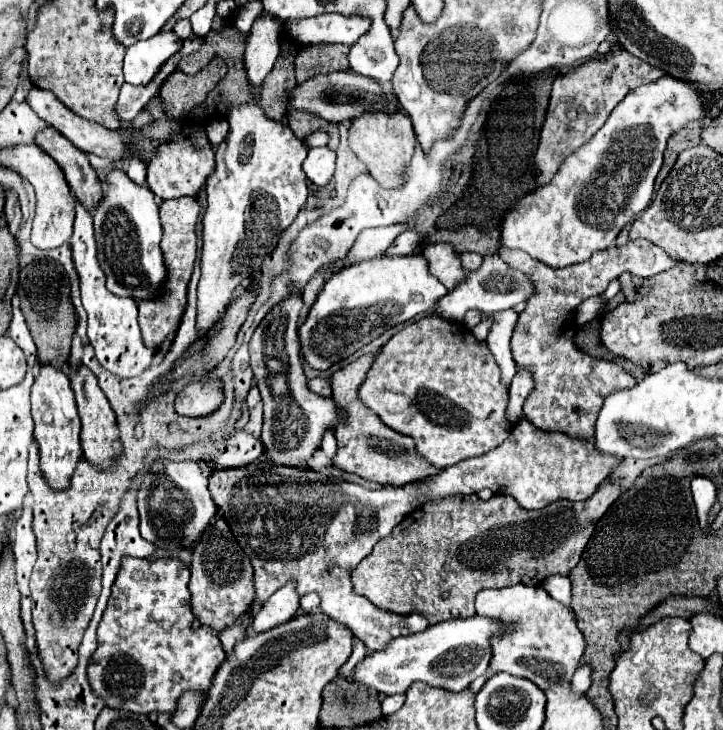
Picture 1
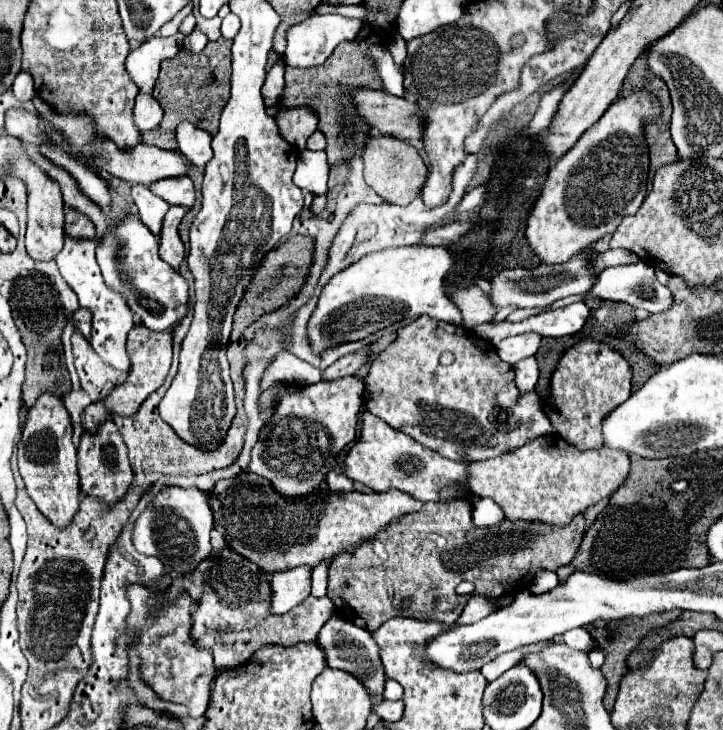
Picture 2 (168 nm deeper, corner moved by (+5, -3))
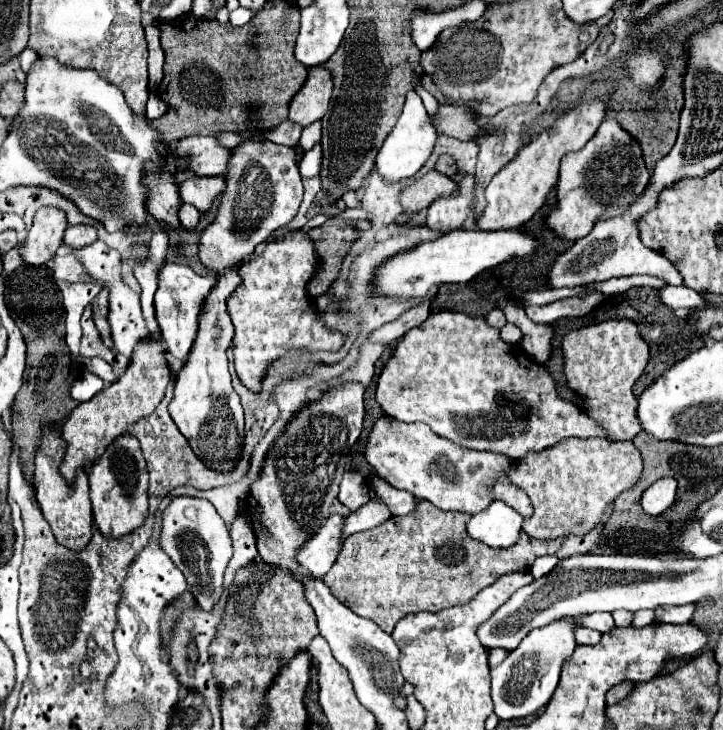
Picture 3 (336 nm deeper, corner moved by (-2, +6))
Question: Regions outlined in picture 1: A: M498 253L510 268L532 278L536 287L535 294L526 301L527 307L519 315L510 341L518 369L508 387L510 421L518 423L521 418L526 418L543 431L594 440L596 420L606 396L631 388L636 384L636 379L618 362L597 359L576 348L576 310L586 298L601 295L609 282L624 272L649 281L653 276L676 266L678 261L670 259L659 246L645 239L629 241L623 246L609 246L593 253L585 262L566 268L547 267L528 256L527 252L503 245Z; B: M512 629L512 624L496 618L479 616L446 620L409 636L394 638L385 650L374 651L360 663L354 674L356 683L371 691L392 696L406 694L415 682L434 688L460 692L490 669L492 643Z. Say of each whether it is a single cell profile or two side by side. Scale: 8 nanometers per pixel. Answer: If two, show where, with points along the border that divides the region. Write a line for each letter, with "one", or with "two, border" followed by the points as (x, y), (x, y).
A: two, border (518, 370), (527, 368), (533, 377), (532, 390), (522, 404), (521, 412), (523, 417)
B: one

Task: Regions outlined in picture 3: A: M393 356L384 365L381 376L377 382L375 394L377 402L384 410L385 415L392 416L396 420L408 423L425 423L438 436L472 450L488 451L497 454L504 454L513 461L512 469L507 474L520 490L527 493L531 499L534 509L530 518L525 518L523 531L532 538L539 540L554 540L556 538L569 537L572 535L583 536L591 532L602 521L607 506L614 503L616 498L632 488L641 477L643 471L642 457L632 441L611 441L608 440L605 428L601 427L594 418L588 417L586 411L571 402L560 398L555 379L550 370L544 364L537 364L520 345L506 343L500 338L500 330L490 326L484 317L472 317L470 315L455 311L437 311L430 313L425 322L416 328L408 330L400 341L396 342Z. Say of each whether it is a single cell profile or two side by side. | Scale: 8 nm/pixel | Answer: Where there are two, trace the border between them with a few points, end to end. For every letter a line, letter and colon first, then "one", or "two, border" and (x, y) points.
A: two, border (607, 439), (602, 436), (566, 437), (541, 451), (529, 452), (513, 461)

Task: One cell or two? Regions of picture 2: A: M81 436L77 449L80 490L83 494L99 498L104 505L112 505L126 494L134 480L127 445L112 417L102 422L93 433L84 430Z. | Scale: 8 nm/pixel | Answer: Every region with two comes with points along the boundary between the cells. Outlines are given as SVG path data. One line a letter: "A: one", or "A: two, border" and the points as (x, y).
A: one

